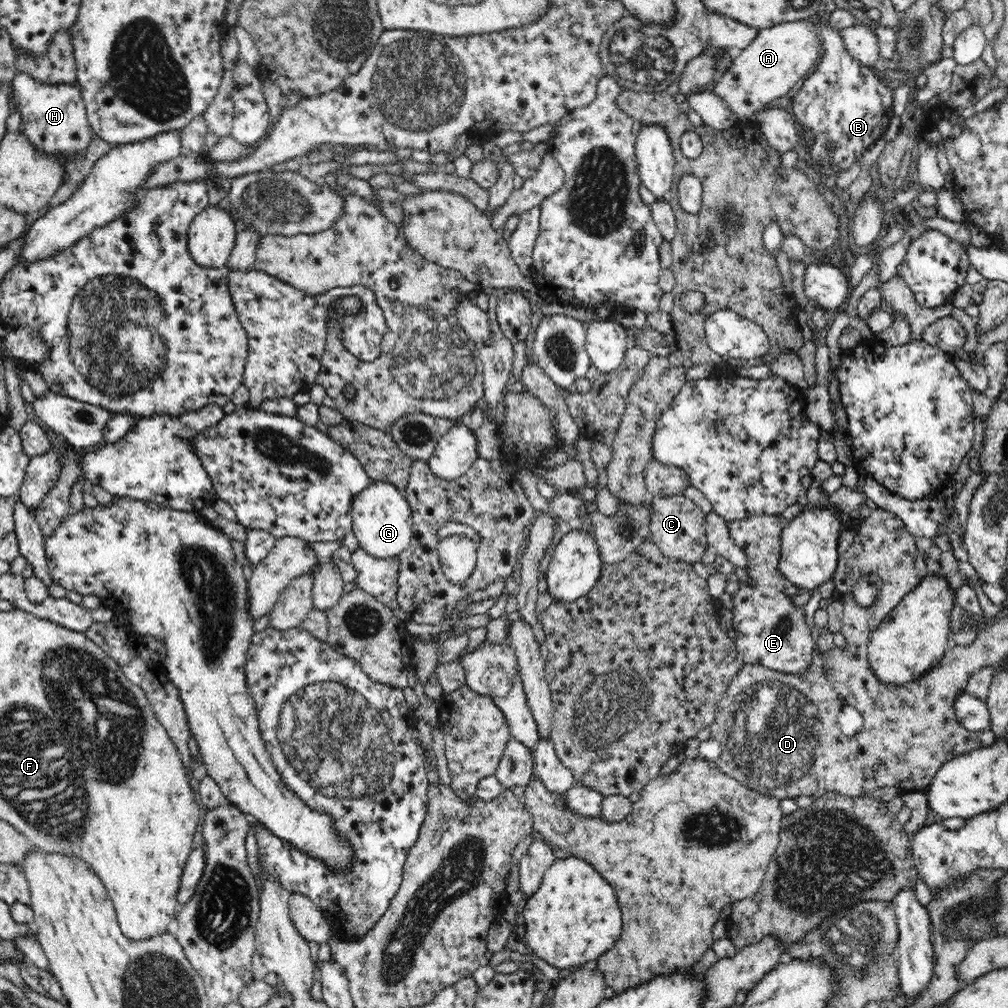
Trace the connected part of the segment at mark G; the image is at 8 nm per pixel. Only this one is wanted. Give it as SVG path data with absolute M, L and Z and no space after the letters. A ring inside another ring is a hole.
M373 481L353 499L351 529L358 539L359 549L377 559L398 557L407 550L413 537L412 509L393 484Z

